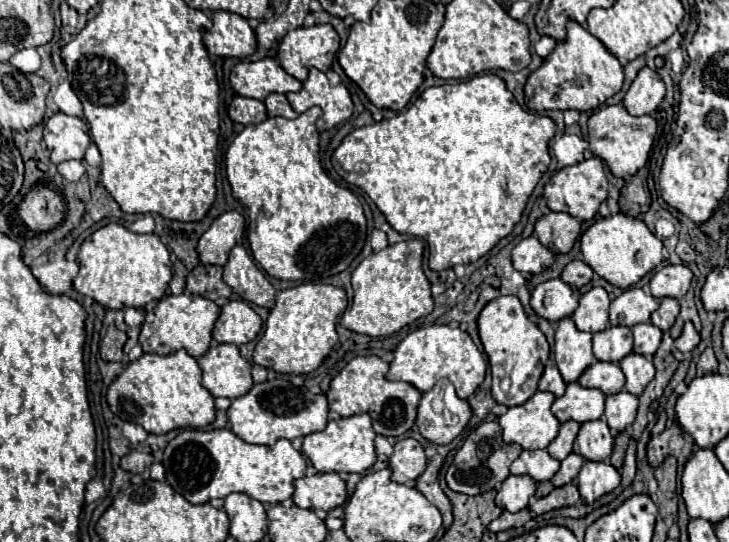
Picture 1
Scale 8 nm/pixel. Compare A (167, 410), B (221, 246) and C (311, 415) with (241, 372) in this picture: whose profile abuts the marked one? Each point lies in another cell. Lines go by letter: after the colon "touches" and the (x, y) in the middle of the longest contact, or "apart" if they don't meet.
A: touches (201, 379)
B: apart
C: touches (243, 394)

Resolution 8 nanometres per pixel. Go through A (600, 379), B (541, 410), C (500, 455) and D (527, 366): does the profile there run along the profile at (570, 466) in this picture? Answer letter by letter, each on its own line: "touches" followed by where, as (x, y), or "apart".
A: apart
B: apart
C: apart
D: apart

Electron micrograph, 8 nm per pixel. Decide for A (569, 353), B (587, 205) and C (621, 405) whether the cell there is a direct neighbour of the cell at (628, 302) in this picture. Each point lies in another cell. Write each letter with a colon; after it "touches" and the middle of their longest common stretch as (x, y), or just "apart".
A: apart
B: apart
C: apart

